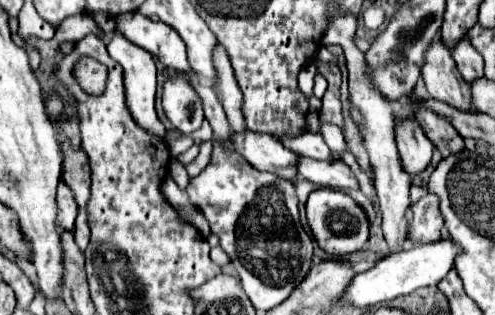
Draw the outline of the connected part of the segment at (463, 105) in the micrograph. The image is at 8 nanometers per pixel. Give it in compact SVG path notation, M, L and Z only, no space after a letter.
M434 42L428 48L426 64L422 66L422 78L434 100L460 108L462 112L478 112L472 108L470 86L464 84L450 50L446 50L442 42Z

